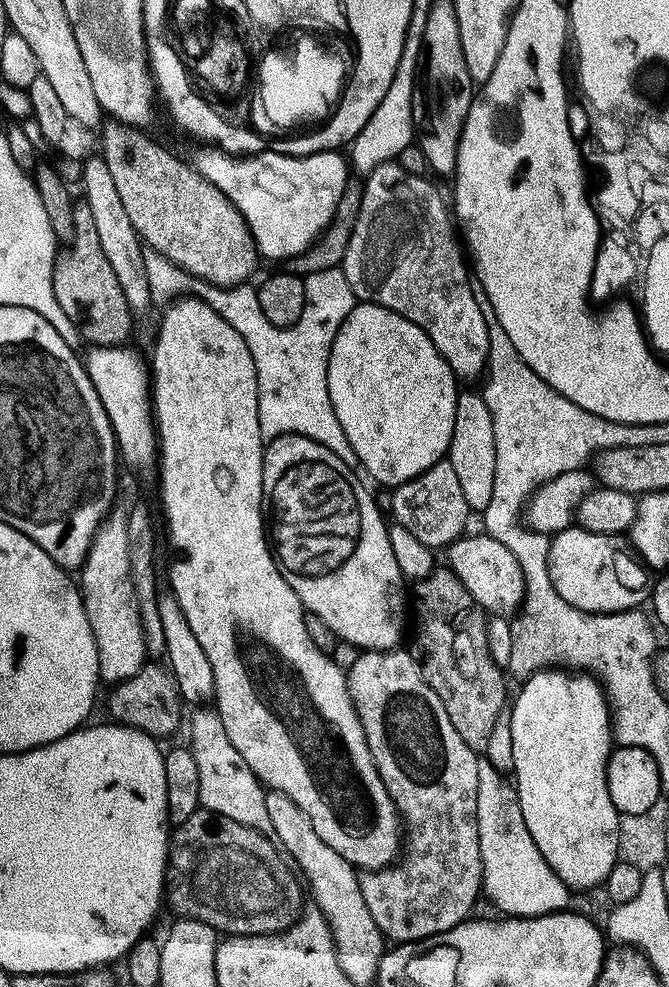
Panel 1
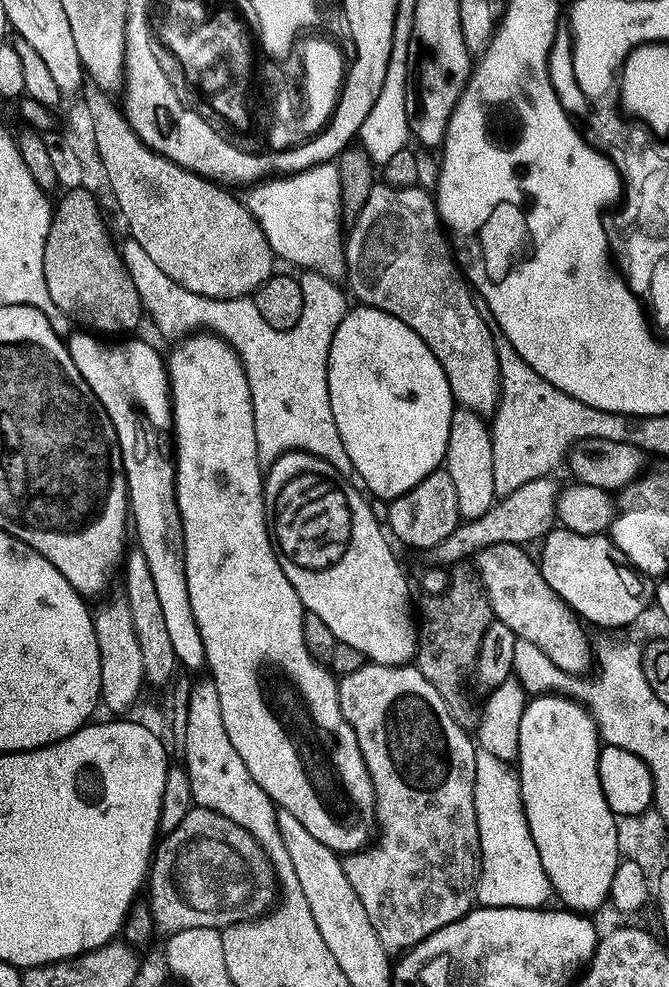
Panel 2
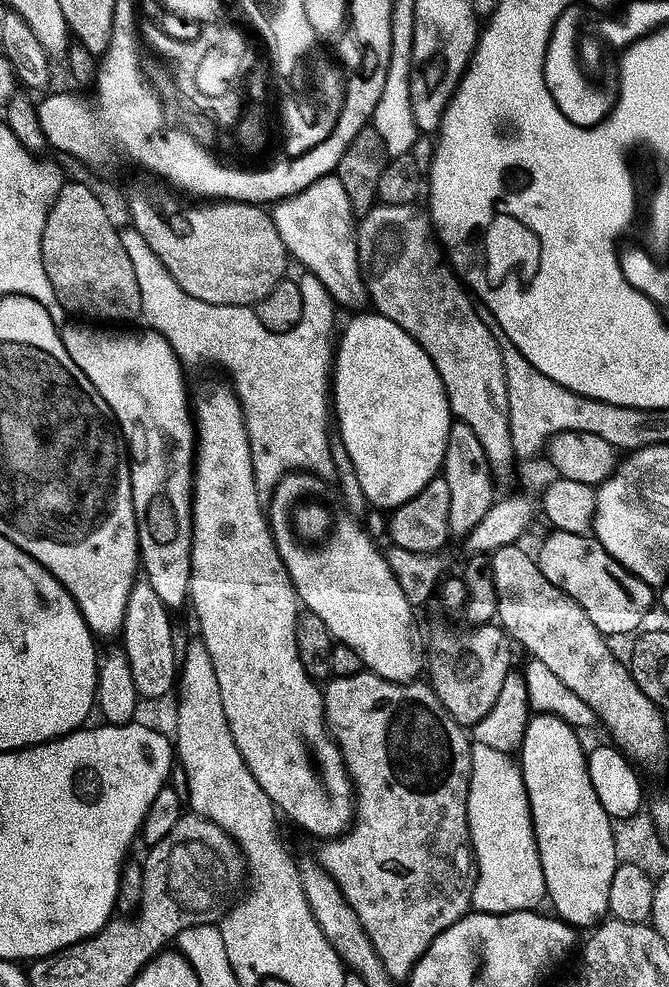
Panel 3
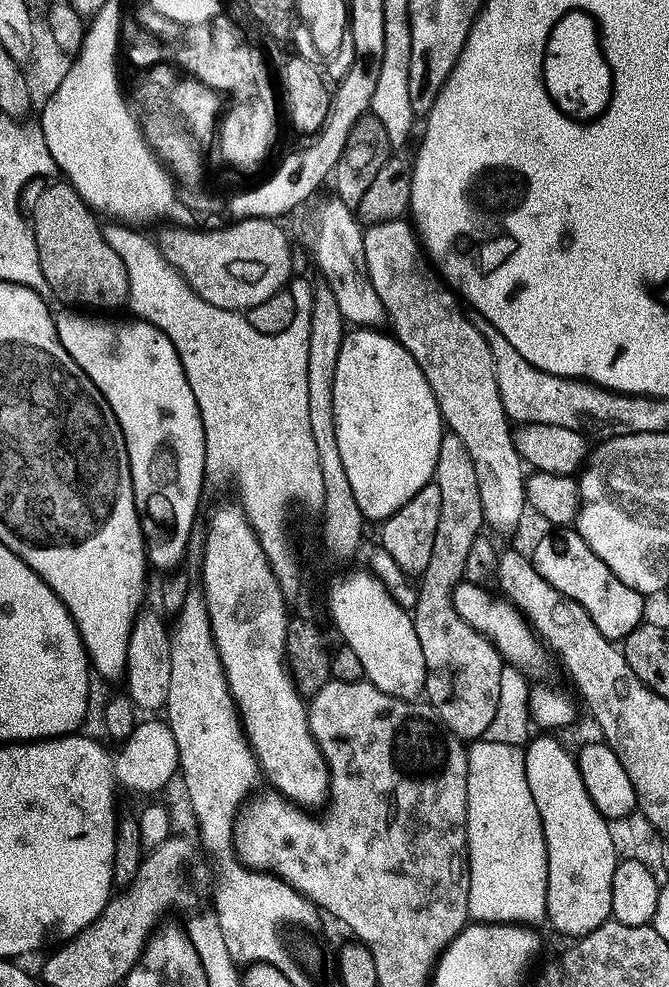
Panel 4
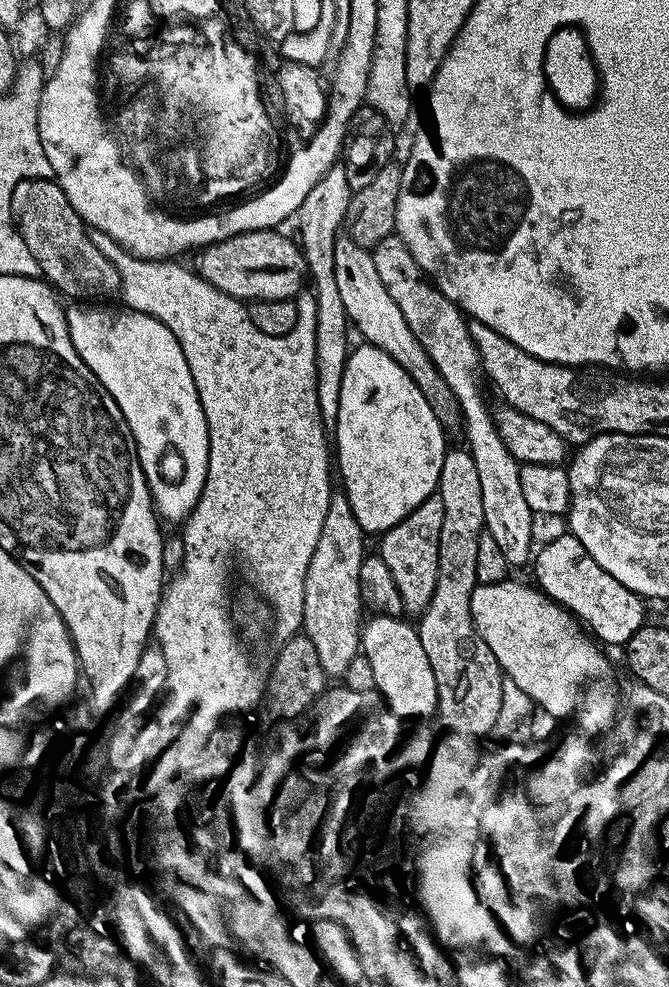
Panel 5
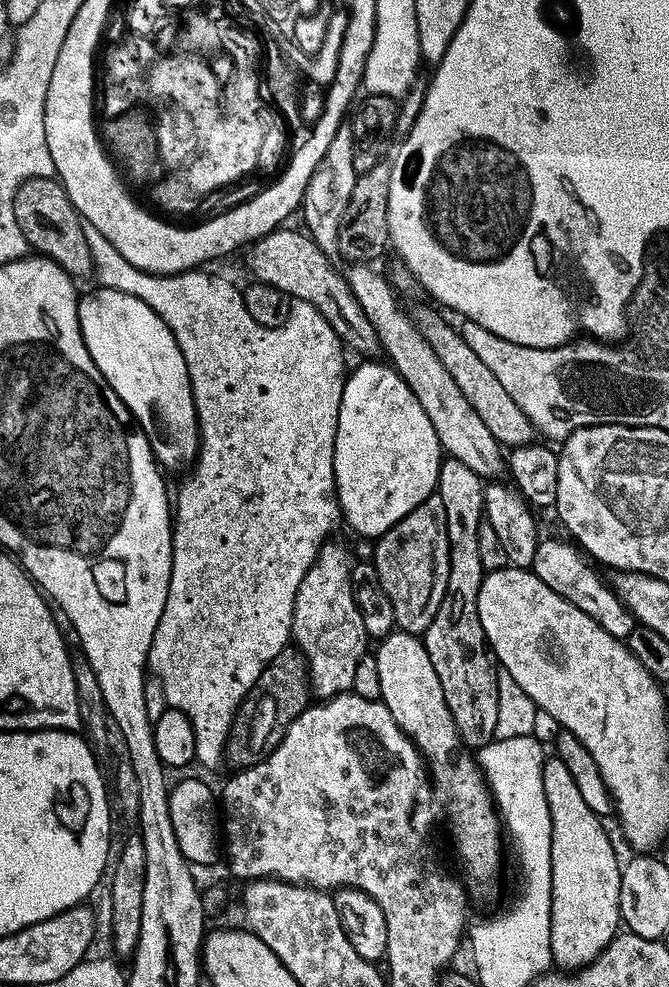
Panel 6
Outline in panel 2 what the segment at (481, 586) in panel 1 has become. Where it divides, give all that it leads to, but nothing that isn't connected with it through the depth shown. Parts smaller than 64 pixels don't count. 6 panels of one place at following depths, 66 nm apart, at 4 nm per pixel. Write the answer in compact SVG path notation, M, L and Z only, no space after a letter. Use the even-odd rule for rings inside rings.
M490 544L475 553L475 571L488 595L493 617L519 639L534 642L561 672L584 674L580 672L594 664L593 641L588 641L580 617L542 578L539 563L528 557L528 550L519 544Z

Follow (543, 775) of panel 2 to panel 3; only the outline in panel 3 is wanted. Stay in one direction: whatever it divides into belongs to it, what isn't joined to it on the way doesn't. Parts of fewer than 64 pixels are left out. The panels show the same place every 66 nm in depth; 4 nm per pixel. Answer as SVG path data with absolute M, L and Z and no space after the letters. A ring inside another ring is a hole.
M536 714L529 719L524 741L518 749L518 763L524 781L526 794L532 811L532 825L536 845L540 851L542 874L547 895L552 896L555 915L580 930L588 930L605 919L610 898L610 882L614 878L618 859L615 852L615 835L612 832L612 817L606 814L592 784L590 760L586 748L576 737L577 729L568 724L563 716Z

